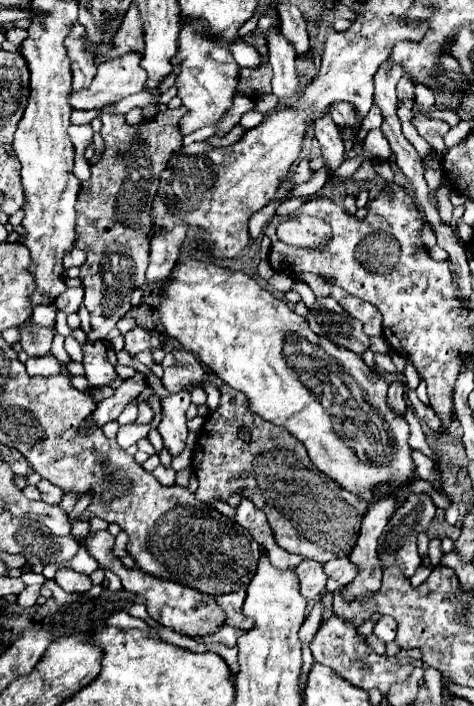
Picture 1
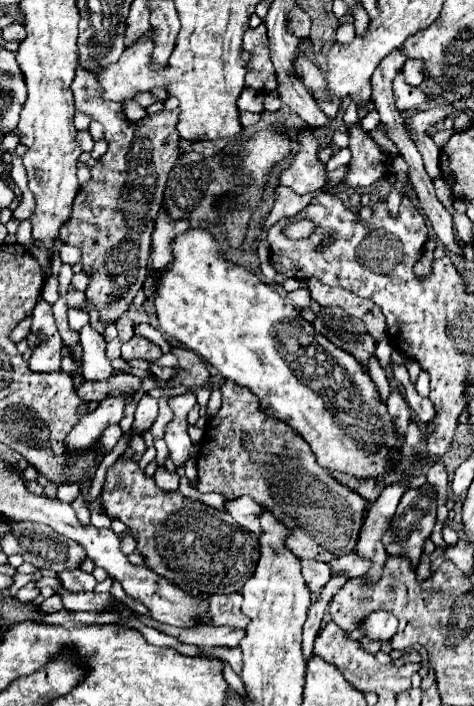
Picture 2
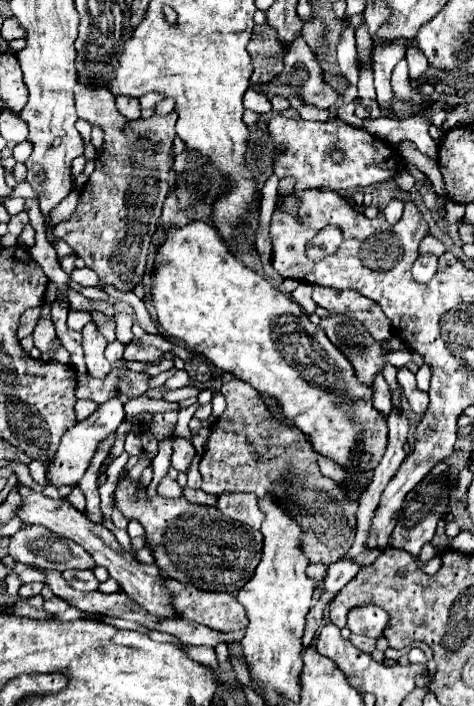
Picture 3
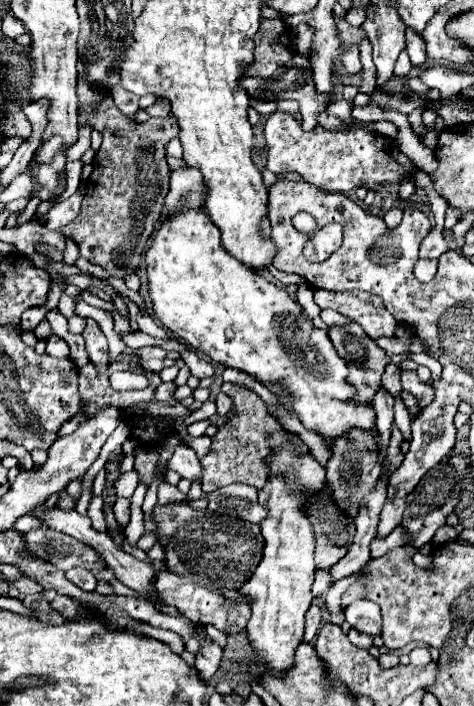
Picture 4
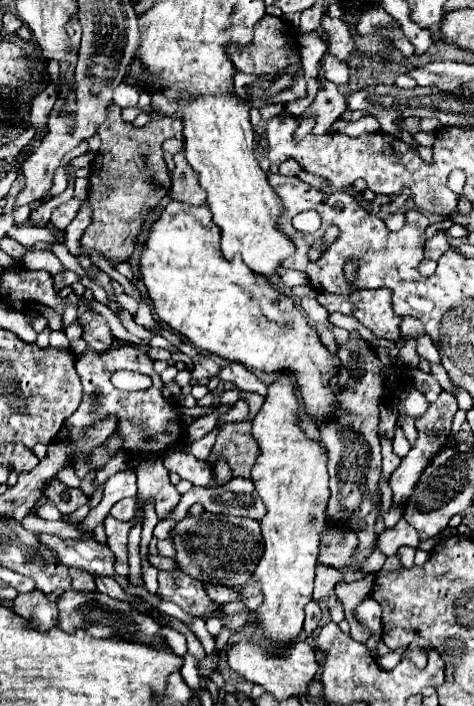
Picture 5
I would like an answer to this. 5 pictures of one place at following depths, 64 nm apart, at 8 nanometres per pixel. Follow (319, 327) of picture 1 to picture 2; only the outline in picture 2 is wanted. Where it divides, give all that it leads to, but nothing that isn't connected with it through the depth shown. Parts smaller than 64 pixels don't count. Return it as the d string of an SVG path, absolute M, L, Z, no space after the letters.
M322 308L316 314L314 328L332 344L352 354L368 370L368 362L376 350L376 340L366 332L362 320L348 316L340 308Z

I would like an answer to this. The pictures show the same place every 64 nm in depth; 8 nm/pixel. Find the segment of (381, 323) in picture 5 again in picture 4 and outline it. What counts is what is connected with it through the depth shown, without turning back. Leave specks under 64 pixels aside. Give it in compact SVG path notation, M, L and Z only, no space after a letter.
M316 290L314 300L320 308L332 308L348 318L356 318L362 328L368 328L370 338L380 336L394 336L396 332L396 318L390 316L390 312L384 308L384 302L380 302L380 296L350 290L350 292L328 292L328 290Z

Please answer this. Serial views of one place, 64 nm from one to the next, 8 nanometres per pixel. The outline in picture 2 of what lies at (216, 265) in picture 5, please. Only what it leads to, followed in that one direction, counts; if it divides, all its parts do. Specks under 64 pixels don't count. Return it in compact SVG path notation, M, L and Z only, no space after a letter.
M192 228L184 232L184 236L176 236L172 254L174 260L160 274L154 300L160 330L178 340L184 348L200 354L224 378L250 388L260 398L266 414L276 416L304 436L322 468L348 472L358 478L380 476L392 460L390 448L398 444L392 418L386 406L380 404L378 390L368 372L364 372L348 352L336 348L324 334L318 334L312 324L302 318L300 310L272 286L264 284L250 270L226 260L208 230Z

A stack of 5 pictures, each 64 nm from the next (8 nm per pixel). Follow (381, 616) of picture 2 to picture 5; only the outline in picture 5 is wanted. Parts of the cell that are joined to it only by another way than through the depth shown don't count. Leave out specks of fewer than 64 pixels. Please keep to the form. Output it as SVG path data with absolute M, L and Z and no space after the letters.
M366 598L355 609L354 614L364 626L368 626L372 632L380 632L382 630L382 618L380 618L380 604L376 604L376 600Z

